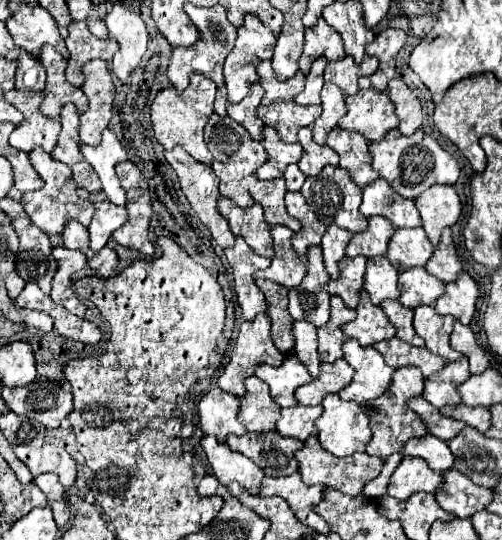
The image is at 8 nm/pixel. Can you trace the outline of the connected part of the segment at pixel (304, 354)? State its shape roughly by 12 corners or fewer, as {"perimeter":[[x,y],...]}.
{"perimeter":[[295,321],[295,353],[317,377],[317,327]]}

